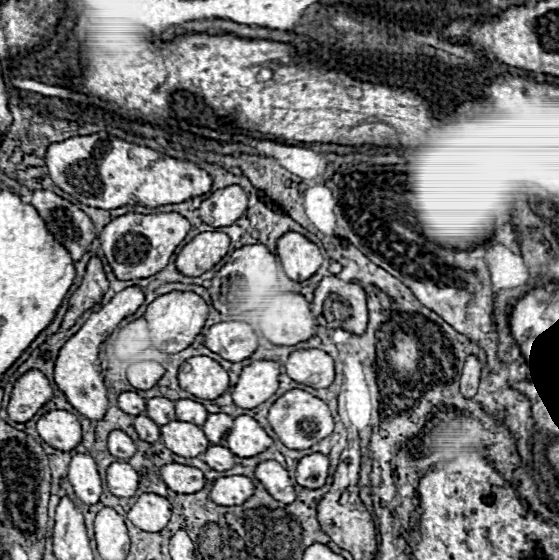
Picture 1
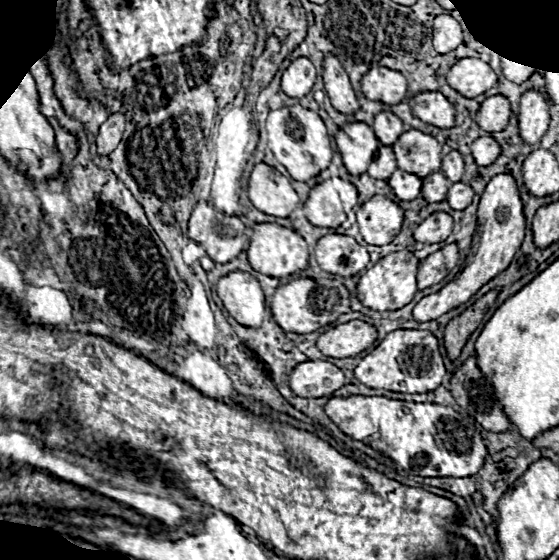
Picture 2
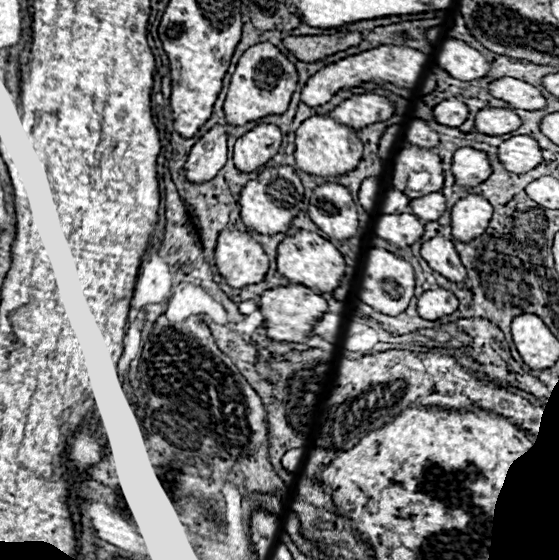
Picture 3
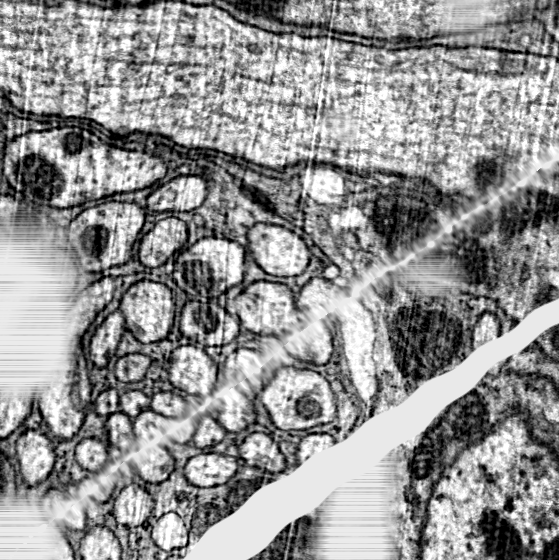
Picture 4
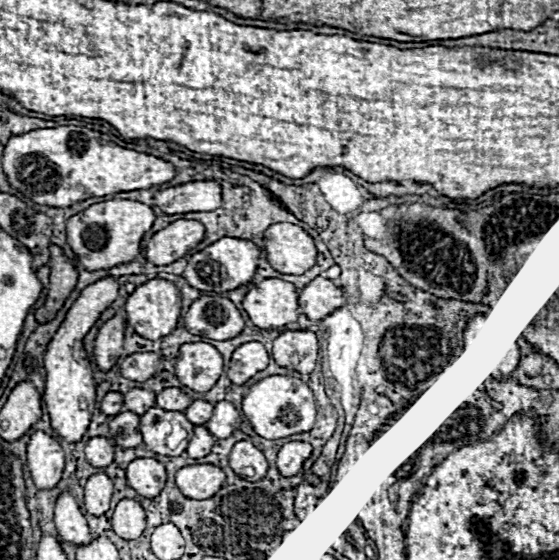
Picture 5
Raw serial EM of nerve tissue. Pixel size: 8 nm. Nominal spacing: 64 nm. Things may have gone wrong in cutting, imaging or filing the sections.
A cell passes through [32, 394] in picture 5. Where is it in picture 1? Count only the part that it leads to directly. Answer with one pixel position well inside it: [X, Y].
[33, 392]

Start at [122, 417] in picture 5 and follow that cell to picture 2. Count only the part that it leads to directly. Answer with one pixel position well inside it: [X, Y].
[452, 165]

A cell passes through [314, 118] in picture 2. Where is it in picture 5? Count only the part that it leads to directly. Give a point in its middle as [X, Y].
[279, 405]

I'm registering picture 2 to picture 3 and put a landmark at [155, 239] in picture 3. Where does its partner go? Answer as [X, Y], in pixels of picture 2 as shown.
[236, 392]

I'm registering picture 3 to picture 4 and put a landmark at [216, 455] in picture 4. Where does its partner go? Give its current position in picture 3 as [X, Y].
[452, 216]

